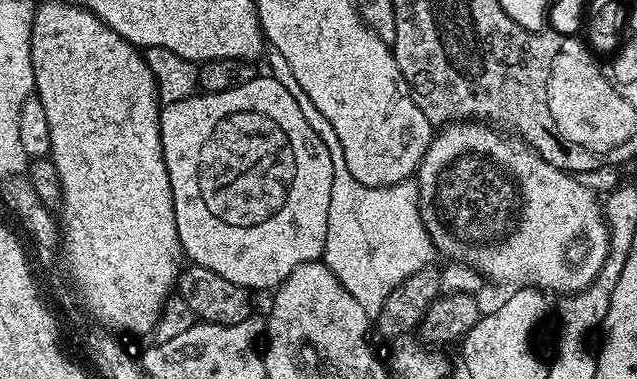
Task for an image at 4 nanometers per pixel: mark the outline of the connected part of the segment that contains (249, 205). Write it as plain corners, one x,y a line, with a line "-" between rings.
257,75
254,79
250,79
250,83
242,83
238,87
234,87
230,91
218,91
217,93
197,92
195,95
175,101
169,105
164,105
160,111
160,138
162,139
162,155
166,163
166,171
170,175
170,191
174,201
174,223
178,227
178,239
180,245
184,249
184,257
193,265
201,265
210,271
214,271
214,275
222,275
222,279
230,279
230,283
238,283
238,287
249,291
257,291
256,289
275,290
281,283
288,278
290,271
294,271
294,267
298,267
302,263
310,263
323,258
324,248
326,247
326,219
330,215
330,183
334,183
334,167
330,163
330,151
326,151
326,143
322,143
322,139
318,139
318,135
312,128
306,124
306,118
302,116
302,111
298,108
298,103
294,103
291,97
289,86
280,81
275,81
272,77
264,77

